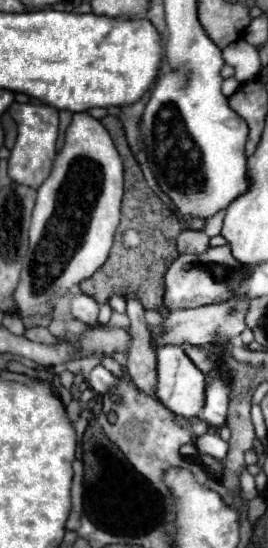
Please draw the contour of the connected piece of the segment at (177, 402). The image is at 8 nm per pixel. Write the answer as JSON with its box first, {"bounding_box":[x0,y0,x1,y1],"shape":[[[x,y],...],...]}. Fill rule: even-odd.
{"bounding_box":[156,345,206,417],"shape":[[[164,345],[156,349],[156,399],[168,407],[172,413],[182,417],[196,417],[204,407],[204,387],[206,377],[204,373],[188,359],[182,347]]]}

